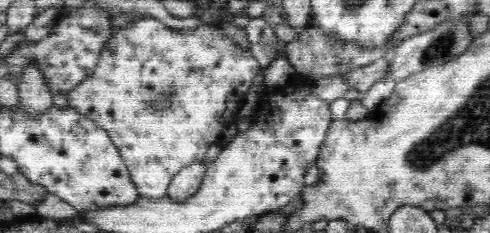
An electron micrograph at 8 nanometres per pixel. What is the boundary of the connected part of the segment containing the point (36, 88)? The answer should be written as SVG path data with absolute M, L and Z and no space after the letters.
M36 66L26 67L20 82L18 105L29 115L42 115L49 107L54 106L52 97L52 90L44 83L44 74Z

